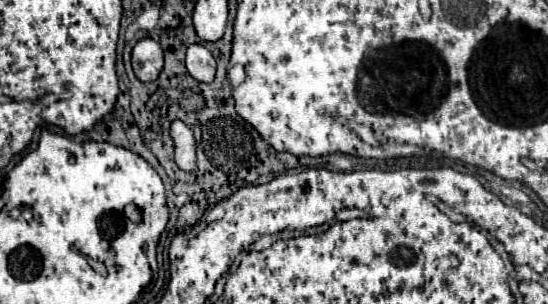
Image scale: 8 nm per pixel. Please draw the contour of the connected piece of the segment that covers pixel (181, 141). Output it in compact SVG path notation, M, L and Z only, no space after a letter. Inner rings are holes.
M175 119L171 123L171 137L175 141L175 163L183 171L195 169L195 141L191 129L181 121Z

